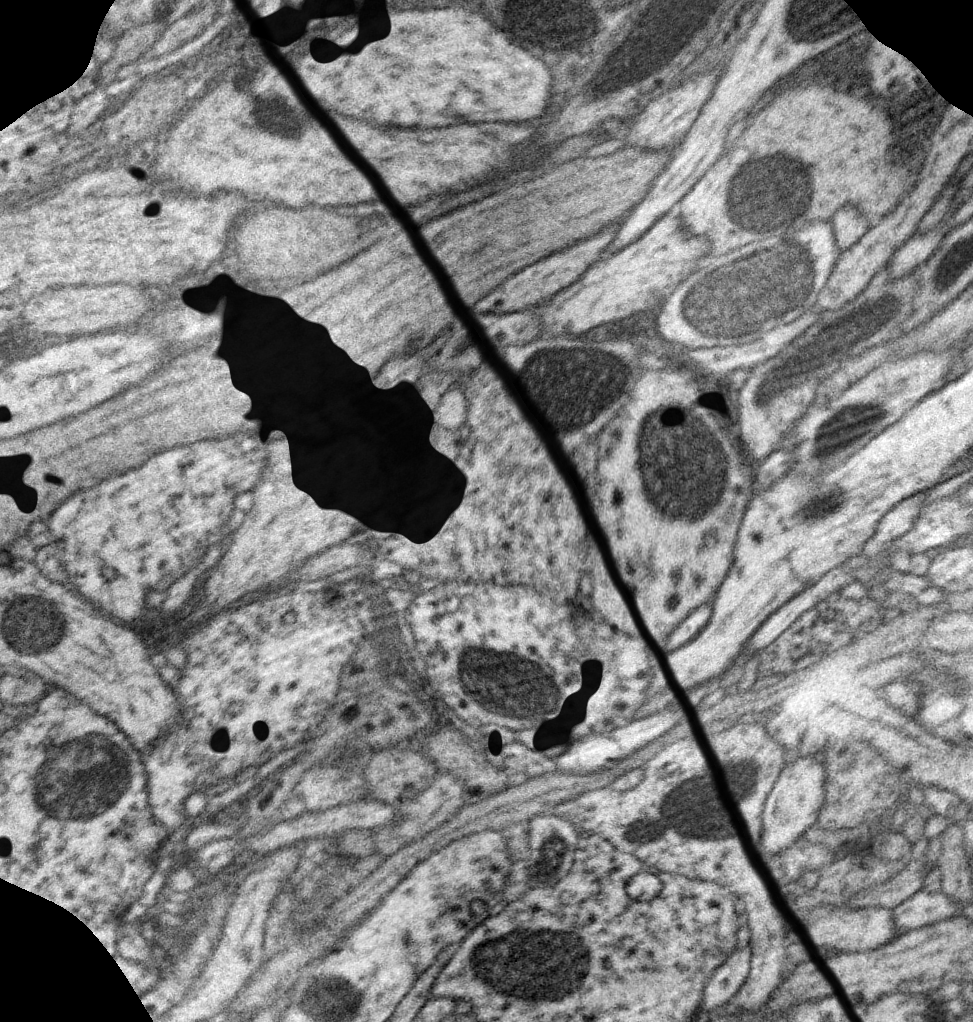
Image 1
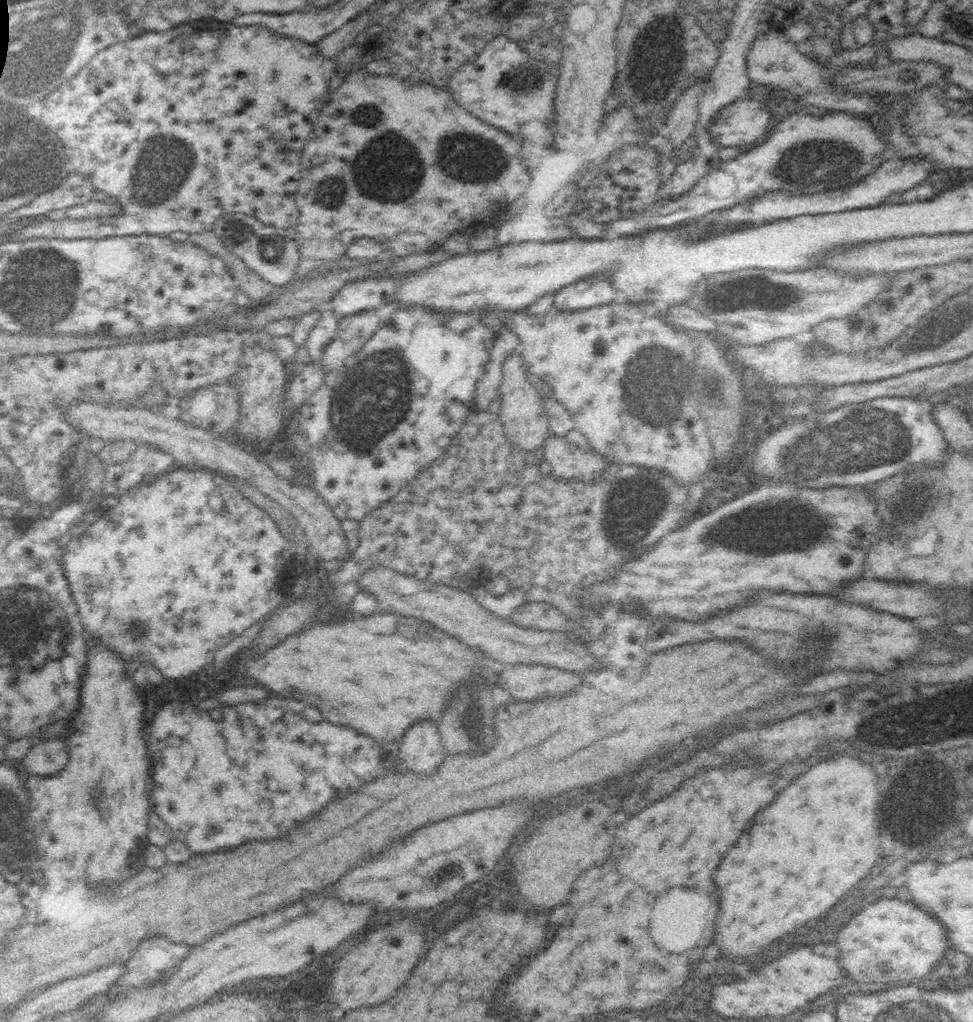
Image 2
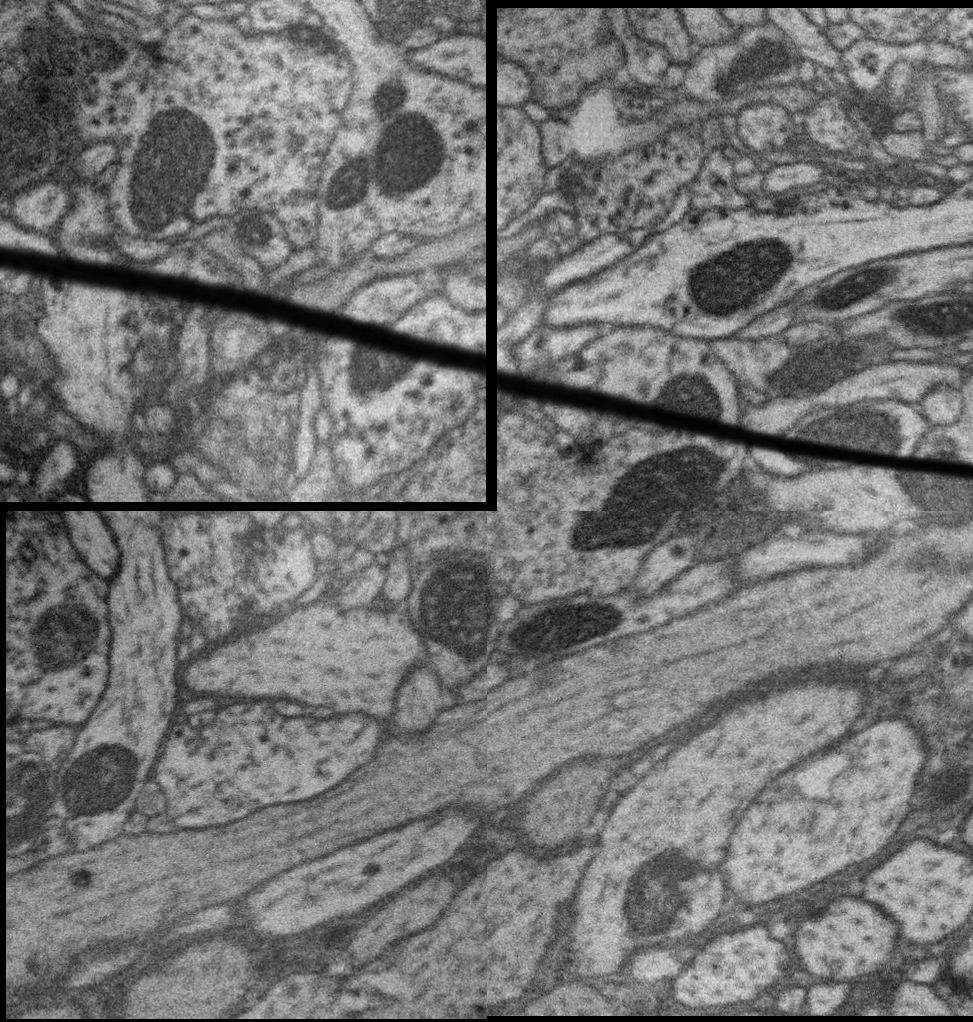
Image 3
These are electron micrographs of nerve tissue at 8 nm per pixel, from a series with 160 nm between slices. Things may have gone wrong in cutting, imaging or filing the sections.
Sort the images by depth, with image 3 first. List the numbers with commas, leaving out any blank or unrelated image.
3, 1, 2

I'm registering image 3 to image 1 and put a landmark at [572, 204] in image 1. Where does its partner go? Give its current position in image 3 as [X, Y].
[822, 630]

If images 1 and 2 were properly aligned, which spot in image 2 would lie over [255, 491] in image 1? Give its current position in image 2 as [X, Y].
[333, 709]

